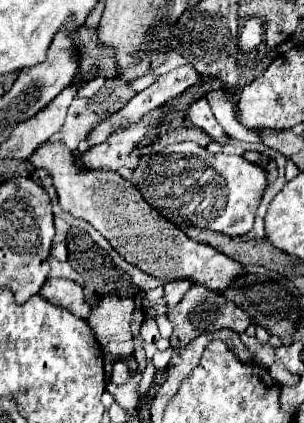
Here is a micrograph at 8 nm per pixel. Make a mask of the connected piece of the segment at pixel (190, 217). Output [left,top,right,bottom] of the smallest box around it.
[133,143,267,235]

